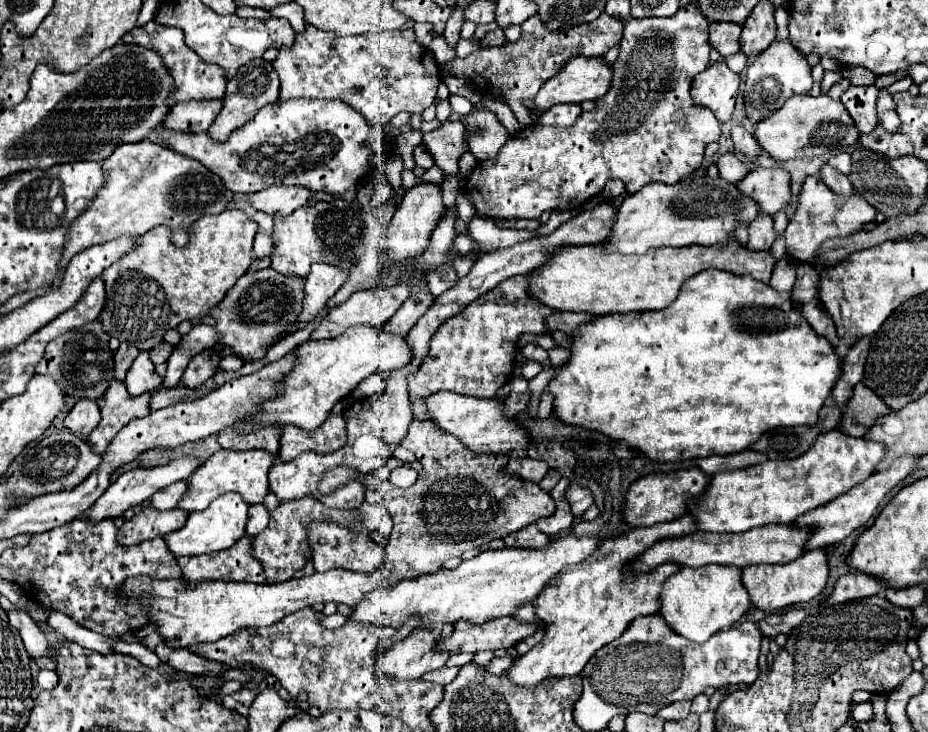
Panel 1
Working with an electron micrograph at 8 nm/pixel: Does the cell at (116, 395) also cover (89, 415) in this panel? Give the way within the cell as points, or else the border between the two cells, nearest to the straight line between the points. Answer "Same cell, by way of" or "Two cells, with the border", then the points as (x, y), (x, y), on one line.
Two cells, with the border (86, 437), (93, 432), (102, 418), (97, 401)

